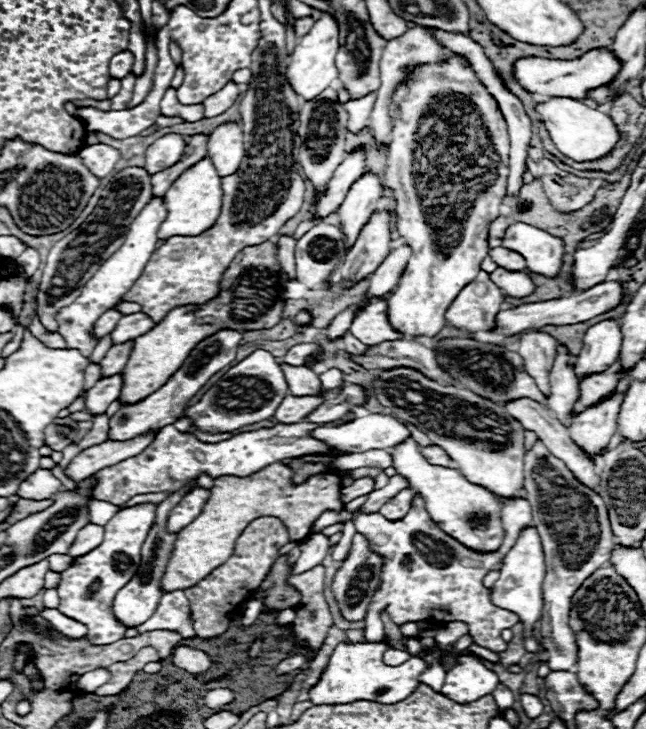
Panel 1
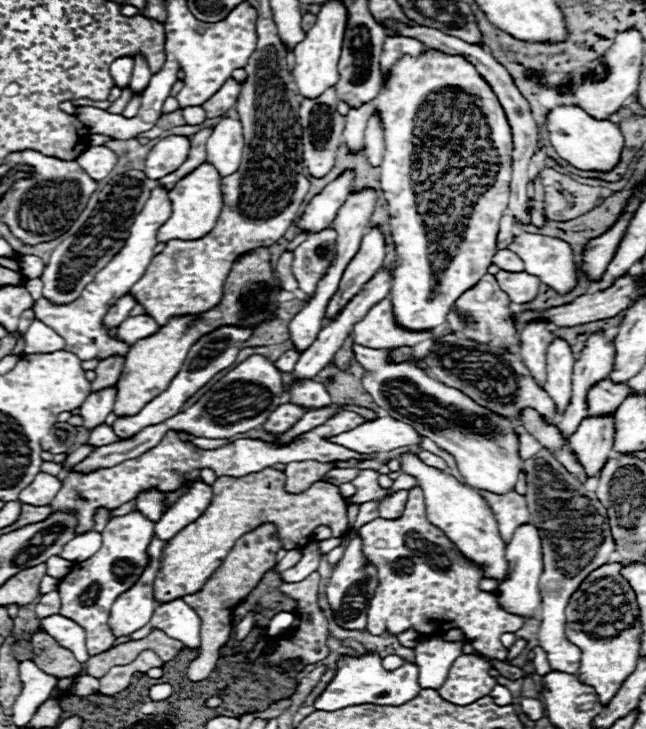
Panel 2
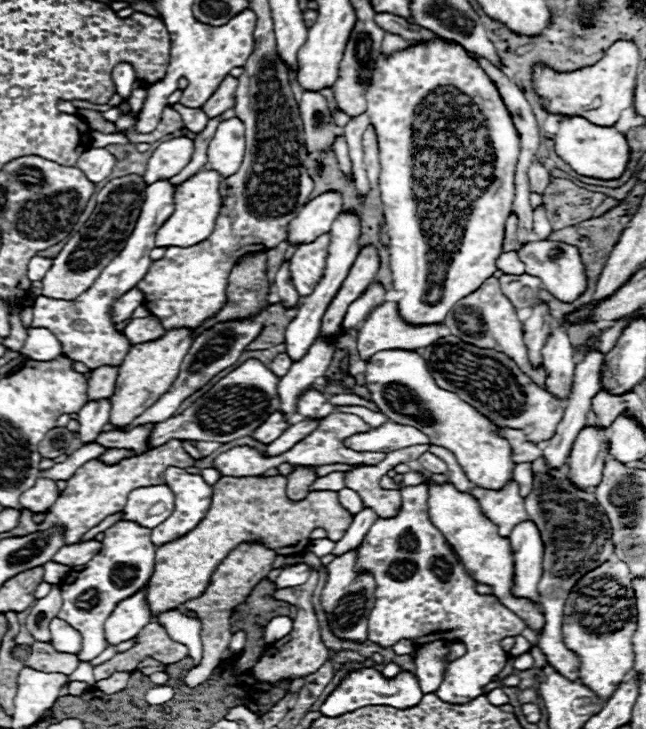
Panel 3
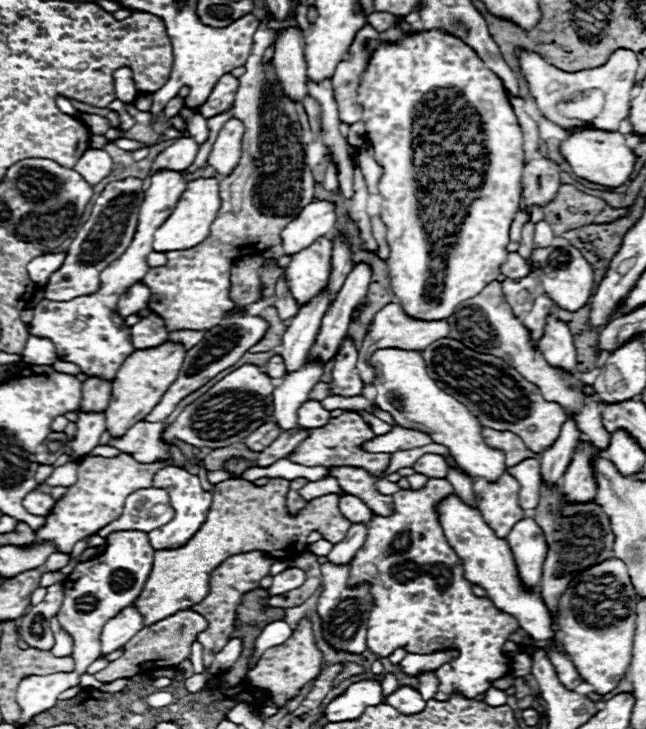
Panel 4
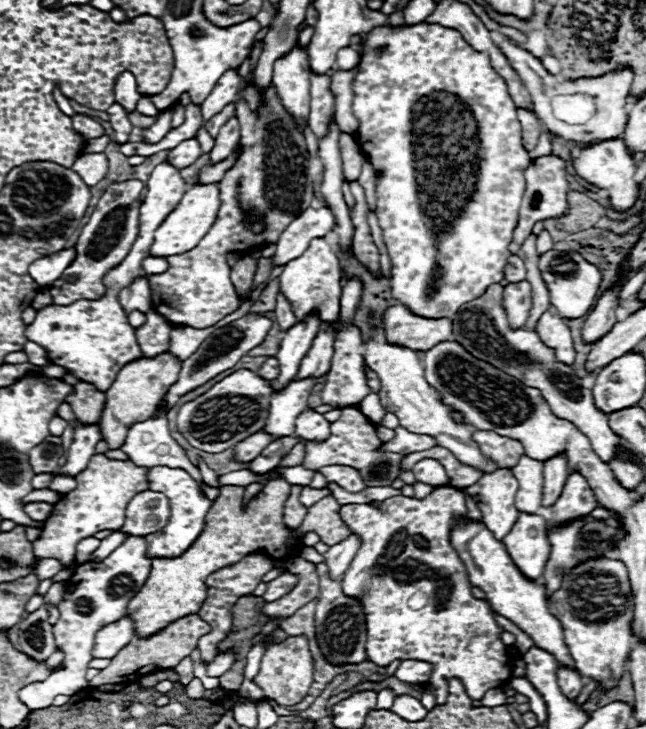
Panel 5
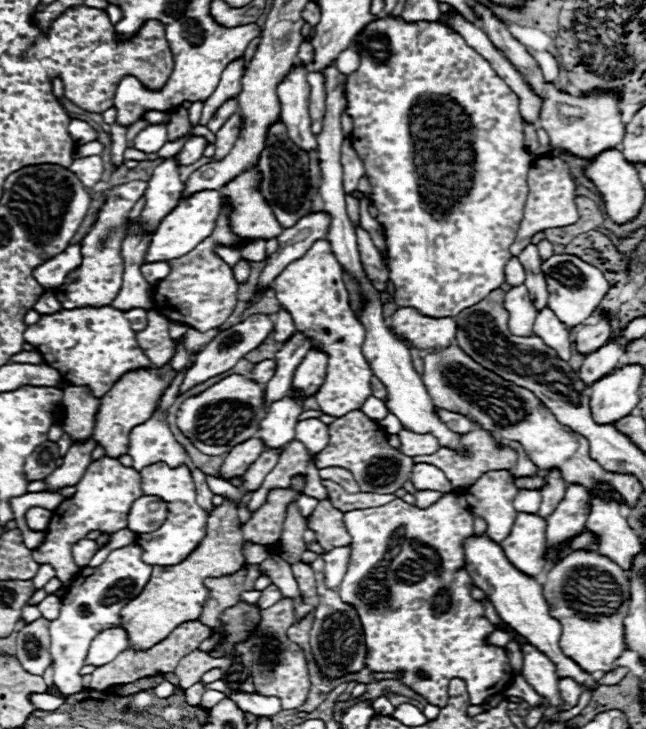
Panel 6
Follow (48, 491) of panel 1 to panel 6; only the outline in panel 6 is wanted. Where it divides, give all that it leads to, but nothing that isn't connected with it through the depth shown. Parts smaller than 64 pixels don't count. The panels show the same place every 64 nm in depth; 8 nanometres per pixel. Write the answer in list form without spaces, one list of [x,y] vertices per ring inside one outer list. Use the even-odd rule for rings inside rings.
[[[40,506],[28,508],[28,512],[26,512],[26,522],[28,522],[28,526],[30,526],[32,530],[42,530],[42,532],[46,532],[50,518],[52,518],[52,512],[46,510],[46,508],[40,508]]]

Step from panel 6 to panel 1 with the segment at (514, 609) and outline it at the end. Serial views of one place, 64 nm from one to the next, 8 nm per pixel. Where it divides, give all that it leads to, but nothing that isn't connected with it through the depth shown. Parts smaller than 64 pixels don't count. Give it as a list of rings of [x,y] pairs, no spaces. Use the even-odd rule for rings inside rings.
[[[412,436],[408,440],[400,442],[392,448],[392,466],[400,476],[404,476],[410,484],[410,490],[420,494],[426,502],[426,510],[430,518],[452,538],[460,540],[464,546],[474,550],[498,550],[504,538],[504,528],[500,520],[500,502],[494,492],[488,492],[488,488],[480,484],[472,484],[464,478],[464,474],[456,468],[444,468],[430,464],[422,452],[420,446]],[[480,520],[488,520],[484,526]]]

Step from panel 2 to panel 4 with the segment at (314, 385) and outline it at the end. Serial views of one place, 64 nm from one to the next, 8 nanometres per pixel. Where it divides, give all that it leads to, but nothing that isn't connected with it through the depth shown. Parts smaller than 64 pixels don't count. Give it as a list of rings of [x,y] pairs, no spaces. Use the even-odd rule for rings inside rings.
[[[306,400],[298,412],[300,426],[324,426],[330,420],[330,410],[322,406],[318,400]]]

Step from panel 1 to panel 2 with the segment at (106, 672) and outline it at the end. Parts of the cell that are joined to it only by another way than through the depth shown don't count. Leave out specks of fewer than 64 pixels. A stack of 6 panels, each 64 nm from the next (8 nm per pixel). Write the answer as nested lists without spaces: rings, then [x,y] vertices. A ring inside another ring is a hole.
[[[86,674],[86,676],[78,676],[72,682],[70,694],[74,694],[74,696],[88,696],[88,694],[98,692],[98,688],[100,688],[100,678],[94,678],[94,676]]]

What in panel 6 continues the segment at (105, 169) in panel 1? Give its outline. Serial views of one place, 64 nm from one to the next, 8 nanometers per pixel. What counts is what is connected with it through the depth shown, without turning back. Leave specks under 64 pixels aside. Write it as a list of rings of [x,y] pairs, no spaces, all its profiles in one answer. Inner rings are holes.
[[[86,156],[86,158],[76,158],[70,166],[70,170],[80,178],[80,182],[86,188],[92,188],[96,182],[100,182],[102,172],[104,172],[104,162],[100,156]]]

